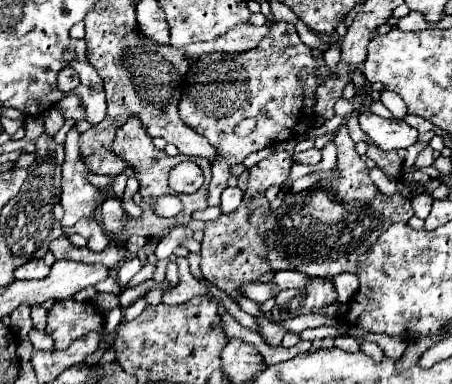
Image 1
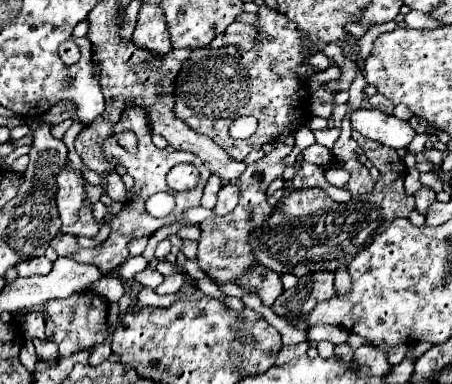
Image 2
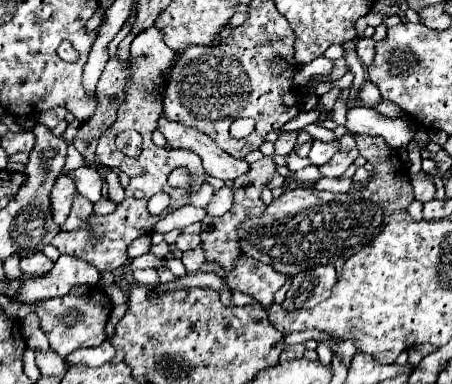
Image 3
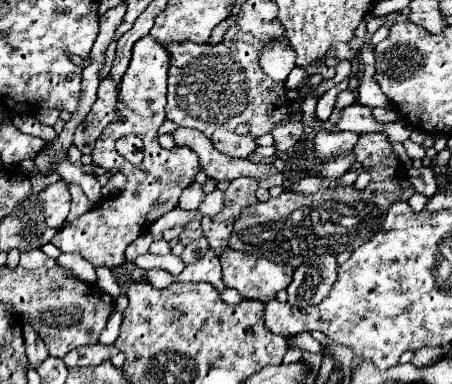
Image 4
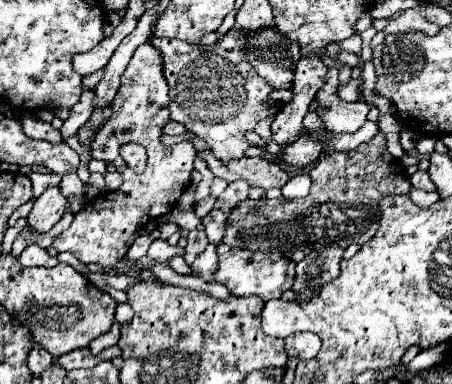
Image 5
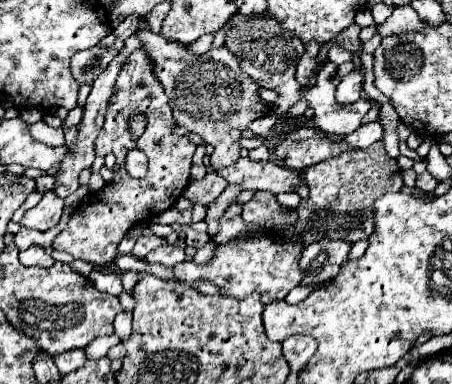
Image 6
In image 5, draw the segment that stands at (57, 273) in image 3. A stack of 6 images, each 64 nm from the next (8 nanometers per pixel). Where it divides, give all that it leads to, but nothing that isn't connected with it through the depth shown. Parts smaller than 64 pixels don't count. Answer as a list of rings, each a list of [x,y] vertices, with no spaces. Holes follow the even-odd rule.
[[[63,252],[63,253],[58,253],[56,256],[58,261],[60,262],[66,262],[66,264],[70,264],[70,266],[74,266],[80,274],[84,274],[84,276],[88,276],[88,272],[84,270],[84,264],[76,258],[76,256],[72,256],[69,252]]]

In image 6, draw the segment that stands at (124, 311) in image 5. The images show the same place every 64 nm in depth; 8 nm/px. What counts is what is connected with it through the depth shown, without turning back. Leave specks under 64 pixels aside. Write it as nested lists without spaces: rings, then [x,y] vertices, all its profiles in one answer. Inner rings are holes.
[[[120,312],[114,320],[114,328],[120,340],[126,340],[126,336],[130,334],[130,324],[132,324],[132,312]]]

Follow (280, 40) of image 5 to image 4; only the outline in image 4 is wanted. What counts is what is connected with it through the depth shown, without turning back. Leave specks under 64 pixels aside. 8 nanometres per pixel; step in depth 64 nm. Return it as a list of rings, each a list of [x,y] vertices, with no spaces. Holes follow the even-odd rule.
[[[280,40],[264,42],[260,52],[260,68],[276,82],[286,82],[290,70],[296,66],[296,52],[290,44]]]

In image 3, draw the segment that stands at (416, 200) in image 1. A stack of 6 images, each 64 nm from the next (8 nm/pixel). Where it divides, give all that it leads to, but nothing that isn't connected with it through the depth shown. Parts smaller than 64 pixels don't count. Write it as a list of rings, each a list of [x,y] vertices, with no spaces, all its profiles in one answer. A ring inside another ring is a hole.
[[[420,170],[416,174],[416,178],[412,178],[412,188],[414,188],[414,196],[420,200],[420,202],[428,202],[434,198],[436,194],[436,188],[434,188],[434,182],[428,178],[428,174],[424,170]]]

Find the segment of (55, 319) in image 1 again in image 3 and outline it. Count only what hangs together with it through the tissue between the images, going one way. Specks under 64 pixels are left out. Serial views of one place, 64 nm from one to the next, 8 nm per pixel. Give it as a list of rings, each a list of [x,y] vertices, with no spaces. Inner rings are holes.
[[[100,286],[72,288],[72,292],[68,292],[62,298],[44,300],[44,304],[30,304],[30,306],[40,318],[40,328],[48,336],[50,348],[56,350],[62,358],[66,358],[70,352],[78,348],[100,346],[104,342],[104,326],[110,316],[112,304]]]

